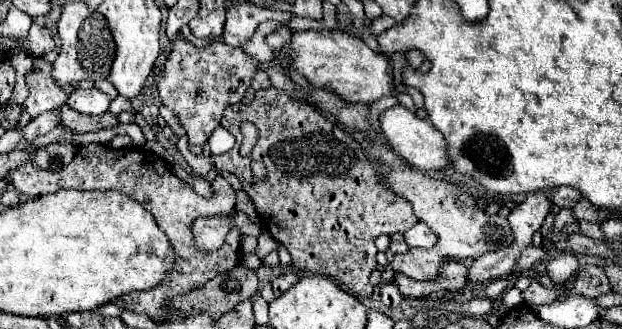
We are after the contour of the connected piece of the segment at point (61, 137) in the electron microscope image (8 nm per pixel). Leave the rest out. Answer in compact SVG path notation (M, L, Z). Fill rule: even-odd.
M54 128L52 132L48 132L46 136L40 136L38 140L34 140L34 142L30 142L30 144L34 144L34 146L44 146L44 144L54 144L54 142L72 142L72 136L74 136L76 132L66 132L64 128Z

